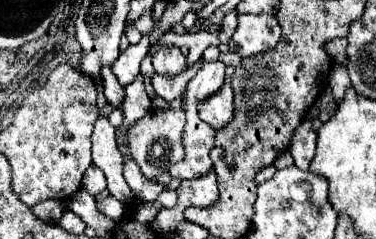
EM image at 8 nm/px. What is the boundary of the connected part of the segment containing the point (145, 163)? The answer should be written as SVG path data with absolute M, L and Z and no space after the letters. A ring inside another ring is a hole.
M149 110L133 128L129 128L129 150L131 158L139 164L145 178L153 178L157 174L165 174L175 162L183 160L183 126L185 112L183 110Z

